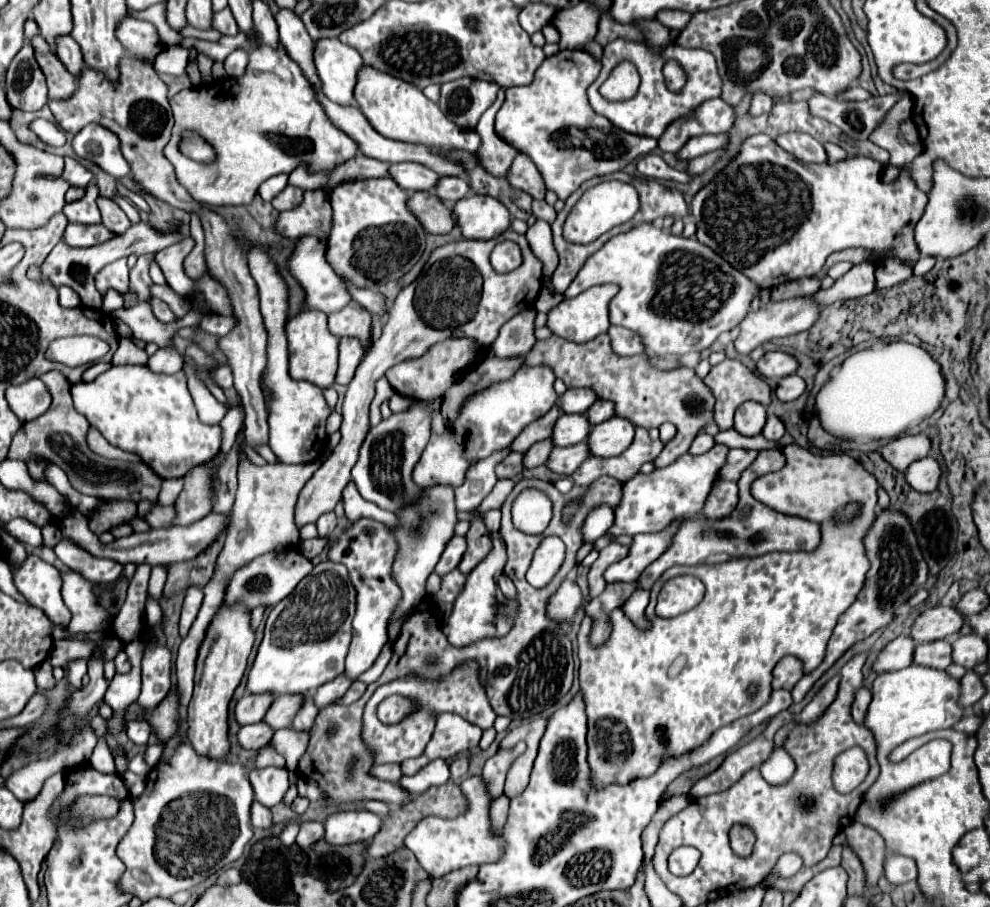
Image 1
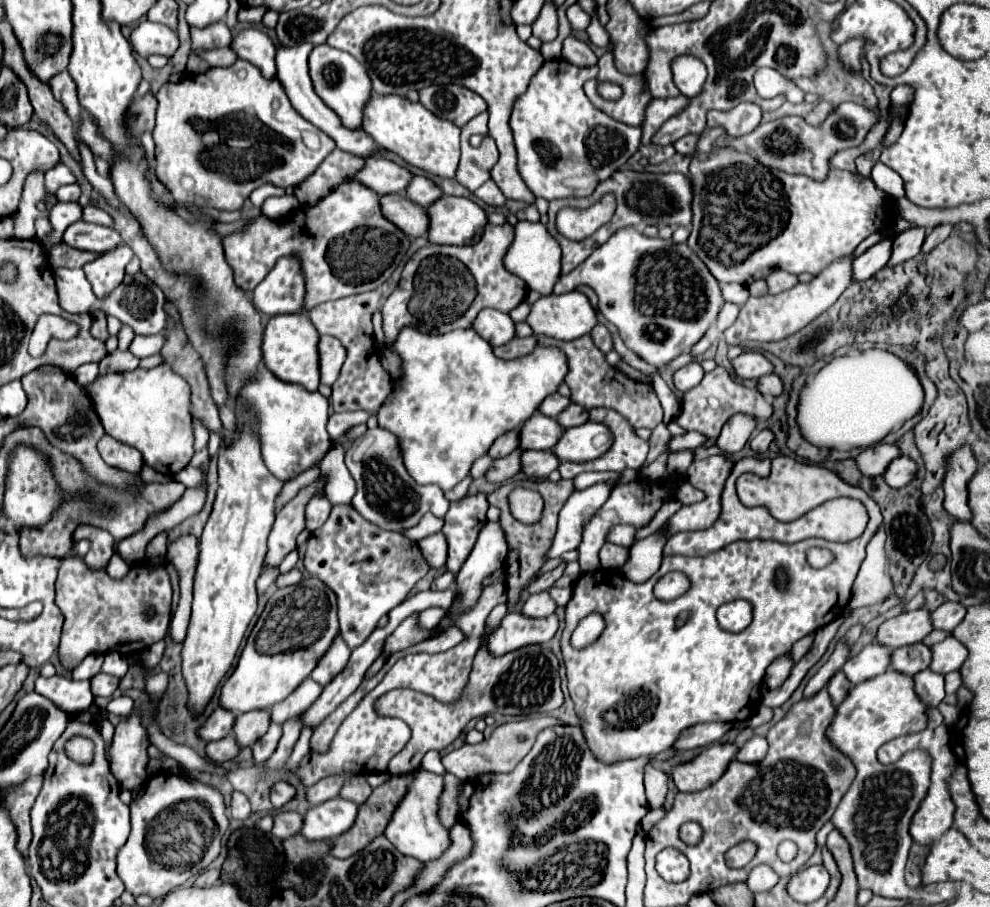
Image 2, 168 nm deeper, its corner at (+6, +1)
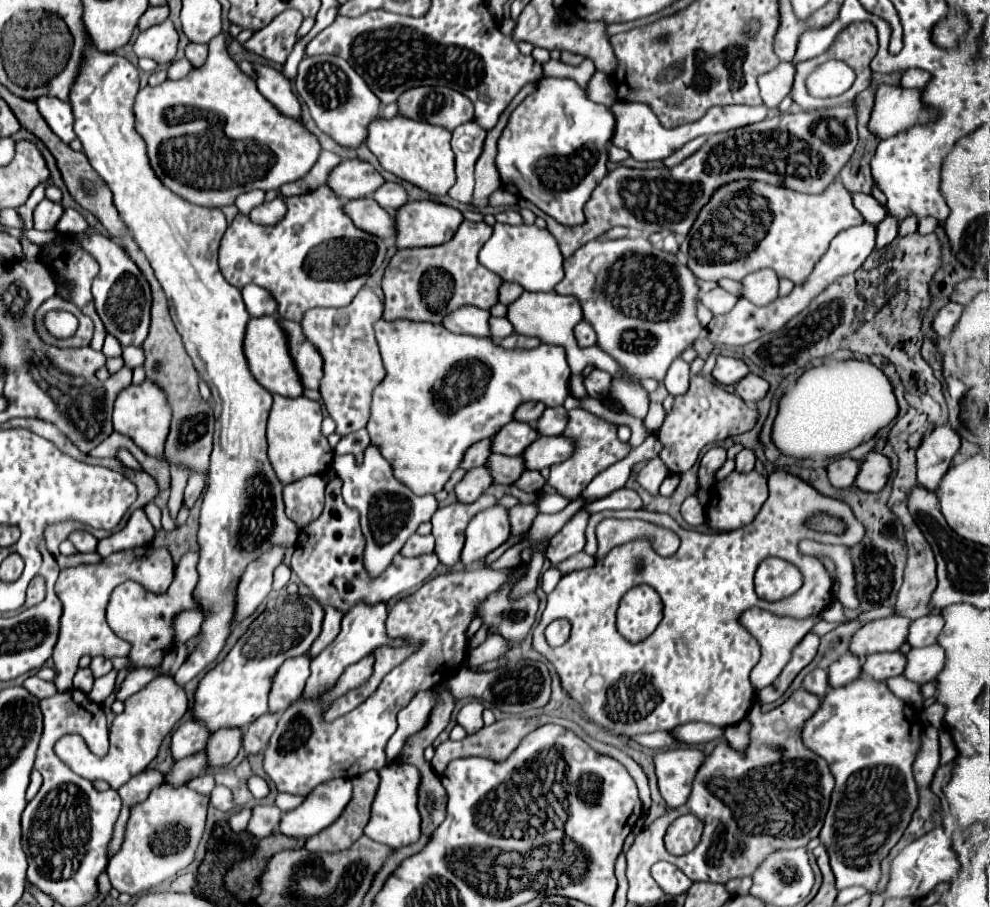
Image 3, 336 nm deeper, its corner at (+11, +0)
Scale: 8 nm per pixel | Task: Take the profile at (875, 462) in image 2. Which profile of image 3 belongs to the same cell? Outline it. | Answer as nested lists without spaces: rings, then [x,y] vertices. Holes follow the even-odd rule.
[[[837,459],[837,461],[831,461],[827,465],[827,479],[833,487],[837,489],[845,489],[845,487],[851,487],[855,477],[857,477],[857,471],[859,471],[859,463],[861,461],[853,461],[853,459]]]

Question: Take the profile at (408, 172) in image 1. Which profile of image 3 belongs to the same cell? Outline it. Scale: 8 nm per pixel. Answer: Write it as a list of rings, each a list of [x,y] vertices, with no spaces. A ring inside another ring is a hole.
[[[351,159],[341,161],[341,165],[329,173],[325,185],[329,185],[329,189],[333,189],[333,193],[337,193],[341,199],[359,199],[369,197],[377,187],[381,187],[381,183],[383,177],[373,171],[373,165]]]

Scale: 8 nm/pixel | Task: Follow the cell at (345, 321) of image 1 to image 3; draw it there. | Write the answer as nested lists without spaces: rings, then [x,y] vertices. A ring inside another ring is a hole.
[[[361,289],[357,297],[341,309],[309,309],[301,319],[305,339],[315,345],[323,357],[323,379],[319,393],[331,419],[337,423],[335,433],[345,437],[359,431],[369,421],[371,391],[383,381],[385,369],[381,363],[379,347],[373,335],[373,323],[383,317],[383,301],[369,289]]]

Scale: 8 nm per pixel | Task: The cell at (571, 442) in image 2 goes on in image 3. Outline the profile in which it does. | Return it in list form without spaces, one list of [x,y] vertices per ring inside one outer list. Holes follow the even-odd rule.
[[[539,437],[525,449],[521,457],[525,457],[525,469],[541,471],[543,467],[551,467],[553,463],[565,461],[573,453],[573,443],[565,437]]]

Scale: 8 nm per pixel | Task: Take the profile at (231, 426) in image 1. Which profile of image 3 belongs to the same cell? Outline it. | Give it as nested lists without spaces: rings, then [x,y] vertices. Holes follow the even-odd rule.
[[[137,509],[133,511],[131,519],[127,521],[127,525],[113,533],[111,537],[105,537],[105,539],[99,539],[99,545],[97,545],[97,555],[101,557],[107,557],[111,553],[117,553],[117,551],[123,551],[123,549],[131,549],[133,545],[149,545],[149,541],[155,537],[155,531],[153,531],[153,525],[151,521],[147,519],[145,511],[143,509]]]

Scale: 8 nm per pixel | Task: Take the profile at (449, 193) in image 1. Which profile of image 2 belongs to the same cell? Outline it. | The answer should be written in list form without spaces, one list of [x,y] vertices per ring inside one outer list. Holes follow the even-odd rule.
[[[414,176],[410,186],[406,188],[406,196],[420,204],[422,208],[428,208],[430,204],[434,204],[434,200],[438,200],[442,196],[442,190],[426,176]]]

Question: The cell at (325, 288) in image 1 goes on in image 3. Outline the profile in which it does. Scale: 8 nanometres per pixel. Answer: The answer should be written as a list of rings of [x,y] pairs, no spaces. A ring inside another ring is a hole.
[[[245,285],[241,289],[243,303],[249,311],[251,317],[263,317],[263,315],[273,315],[277,311],[277,303],[269,293],[257,285]]]

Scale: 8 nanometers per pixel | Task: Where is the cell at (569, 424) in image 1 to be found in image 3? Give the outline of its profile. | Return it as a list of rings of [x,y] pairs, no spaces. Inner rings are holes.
[[[511,421],[509,425],[501,427],[501,431],[497,431],[493,435],[493,453],[501,453],[501,455],[521,455],[525,451],[527,445],[531,445],[537,439],[537,431],[527,425],[527,423],[519,423],[519,421]]]

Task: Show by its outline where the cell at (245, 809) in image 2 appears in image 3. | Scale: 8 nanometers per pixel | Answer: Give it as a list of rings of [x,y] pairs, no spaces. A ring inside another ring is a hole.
[[[217,785],[217,787],[211,791],[209,801],[211,801],[211,805],[213,805],[215,809],[219,809],[219,811],[231,811],[231,809],[235,807],[235,805],[233,805],[233,793],[231,793],[227,787],[223,787],[223,785]]]

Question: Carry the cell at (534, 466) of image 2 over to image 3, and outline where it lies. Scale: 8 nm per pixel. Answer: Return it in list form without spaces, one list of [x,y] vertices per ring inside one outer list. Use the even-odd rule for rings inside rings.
[[[493,455],[489,457],[489,465],[485,465],[493,473],[493,483],[507,483],[511,485],[519,475],[525,471],[521,457],[505,457],[505,455]]]

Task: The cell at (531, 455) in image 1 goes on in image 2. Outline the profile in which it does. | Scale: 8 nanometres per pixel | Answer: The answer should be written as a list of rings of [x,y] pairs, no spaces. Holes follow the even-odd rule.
[[[516,448],[510,456],[506,456],[506,458],[498,458],[498,460],[494,460],[494,464],[492,464],[492,468],[486,472],[486,478],[490,480],[490,482],[506,482],[508,478],[512,478],[512,476],[516,476],[518,472],[520,472],[520,456],[522,456],[522,448]]]

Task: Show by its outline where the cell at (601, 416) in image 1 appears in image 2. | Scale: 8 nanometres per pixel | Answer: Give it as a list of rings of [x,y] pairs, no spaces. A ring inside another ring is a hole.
[[[570,404],[562,416],[558,416],[558,422],[564,428],[574,428],[574,426],[582,426],[588,422],[588,410],[586,408],[578,408],[578,404]]]

